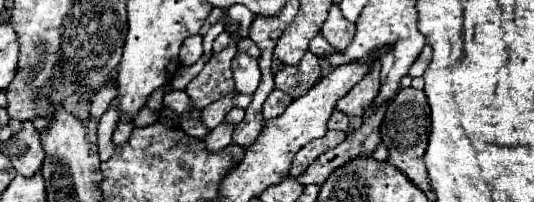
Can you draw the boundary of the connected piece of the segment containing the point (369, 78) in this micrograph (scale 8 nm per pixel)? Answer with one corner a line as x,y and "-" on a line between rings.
372,62
366,76
344,96
336,102
336,110
348,114
350,118
360,118
364,112
370,110
372,100
376,98
380,90
380,66
378,62

